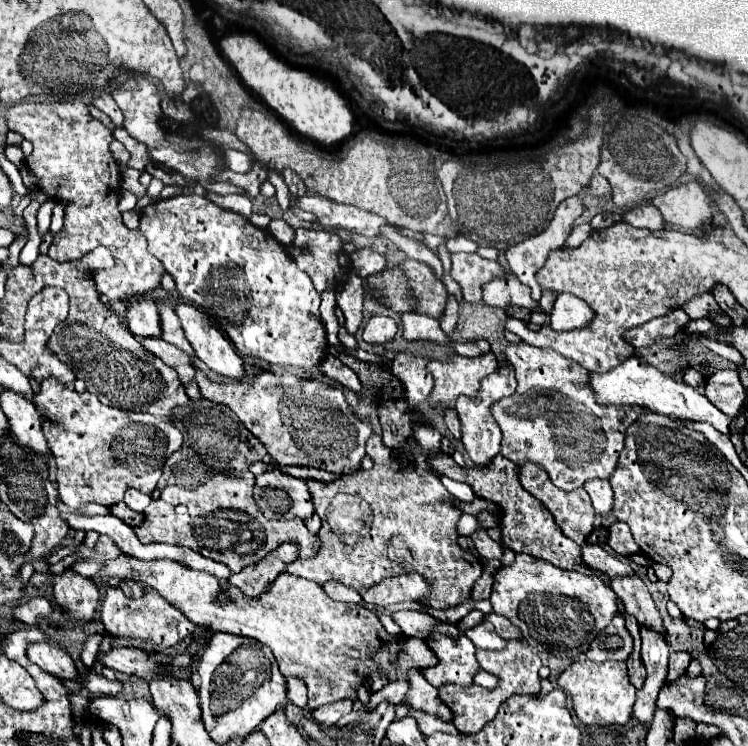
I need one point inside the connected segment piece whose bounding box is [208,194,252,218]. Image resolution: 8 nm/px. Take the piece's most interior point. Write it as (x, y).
(240, 203)

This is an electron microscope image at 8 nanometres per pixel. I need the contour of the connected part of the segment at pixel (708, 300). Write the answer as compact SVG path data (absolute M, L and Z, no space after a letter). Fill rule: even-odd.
M702 294L702 296L696 296L694 300L690 300L686 306L684 306L684 312L692 318L692 320L698 320L698 318L704 318L704 314L708 314L708 312L720 312L720 314L724 314L722 310L720 310L720 306L716 304L716 300L712 300L712 296L710 294Z

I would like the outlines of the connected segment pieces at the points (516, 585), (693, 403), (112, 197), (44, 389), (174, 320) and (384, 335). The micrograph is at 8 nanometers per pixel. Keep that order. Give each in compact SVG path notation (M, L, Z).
M516 554L514 564L502 566L494 574L490 602L496 614L510 618L520 628L522 638L536 654L564 654L574 660L586 660L590 640L620 614L618 596L602 578L580 574L578 570L564 570L530 554Z
M632 356L632 360L624 360L624 364L616 366L614 370L610 370L606 374L594 374L592 372L588 384L594 390L596 402L602 406L608 406L608 404L634 406L636 404L636 406L642 406L642 408L648 408L652 412L660 412L660 414L666 414L672 418L708 422L722 434L730 432L728 416L724 416L718 408L712 408L712 404L708 404L708 398L704 396L704 392L700 392L700 390L696 390L684 382L676 382L674 378L662 374L658 368L642 362L638 356Z
M78 98L53 103L20 102L6 110L6 120L10 130L22 134L24 140L30 140L34 146L32 154L26 158L26 166L38 178L38 190L46 194L50 200L66 202L64 228L54 236L48 256L58 262L66 262L82 258L86 252L90 252L96 246L106 246L114 254L116 264L109 270L94 272L94 280L100 294L112 300L112 304L128 302L134 296L146 296L152 290L160 288L160 280L166 272L162 262L148 252L148 242L144 234L140 234L140 230L126 228L126 224L122 222L122 214L116 208L118 192L108 186L108 184L120 184L120 166L114 162L110 154L110 142L114 140L112 132L100 120L92 118L88 106Z
M44 380L40 384L40 392L36 394L34 406L40 412L42 432L48 440L48 446L56 456L60 500L70 506L72 512L86 504L102 504L110 508L122 501L122 495L130 484L158 484L164 462L184 444L184 434L170 420L162 420L144 412L126 412L104 406L94 394L80 394L56 380Z
M158 302L156 306L160 308L160 318L162 318L162 322L164 322L164 336L162 336L162 340L174 344L176 348L180 348L182 352L186 352L186 354L190 354L190 356L194 358L196 352L194 352L192 344L186 340L184 330L182 330L182 326L180 326L180 320L178 320L176 312L174 312L170 306L160 304L160 302Z
M372 316L366 324L364 324L364 342L368 344L386 344L390 342L398 332L398 326L392 318L386 316Z

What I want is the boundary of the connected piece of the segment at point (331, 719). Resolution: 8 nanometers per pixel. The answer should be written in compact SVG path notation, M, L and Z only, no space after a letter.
M342 700L342 702L332 702L326 706L320 706L316 710L312 710L312 718L322 724L322 726L336 726L336 722L348 714L352 710L352 702L350 700Z

